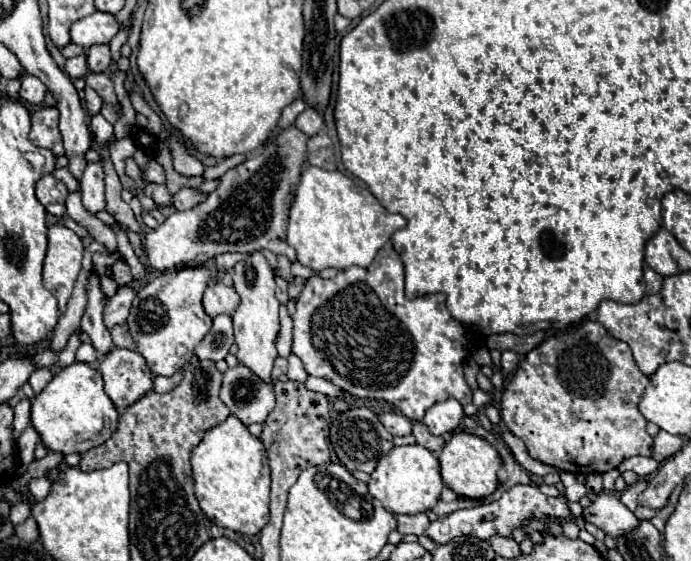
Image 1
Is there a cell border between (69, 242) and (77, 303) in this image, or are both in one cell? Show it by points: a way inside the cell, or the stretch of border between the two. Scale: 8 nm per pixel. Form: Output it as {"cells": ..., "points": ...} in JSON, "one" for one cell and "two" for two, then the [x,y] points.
{"cells":"two","points":[[61,313],[66,312],[68,300],[71,298],[74,284],[82,269],[82,258],[85,248]]}

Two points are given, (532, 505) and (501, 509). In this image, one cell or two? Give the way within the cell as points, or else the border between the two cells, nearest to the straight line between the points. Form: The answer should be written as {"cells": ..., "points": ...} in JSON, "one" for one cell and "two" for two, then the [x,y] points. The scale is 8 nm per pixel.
{"cells":"one","points":[[518,511]]}

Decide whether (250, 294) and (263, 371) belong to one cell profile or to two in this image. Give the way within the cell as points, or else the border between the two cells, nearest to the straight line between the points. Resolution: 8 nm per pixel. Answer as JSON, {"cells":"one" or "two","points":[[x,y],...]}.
{"cells":"one","points":[[258,308],[250,336]]}

